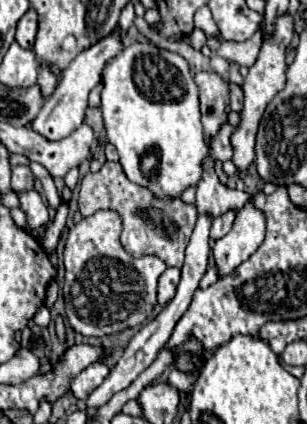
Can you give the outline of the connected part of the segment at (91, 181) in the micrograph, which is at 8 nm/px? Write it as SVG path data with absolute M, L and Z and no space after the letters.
M106 162L100 172L86 174L80 184L80 196L78 206L82 216L92 216L94 212L102 208L112 208L120 212L124 220L124 230L120 236L122 246L128 254L134 258L156 254L160 256L168 266L182 268L184 264L184 250L190 240L190 234L196 224L196 206L186 204L180 198L158 198L148 188L138 186L126 178L122 172L122 166L118 162Z

